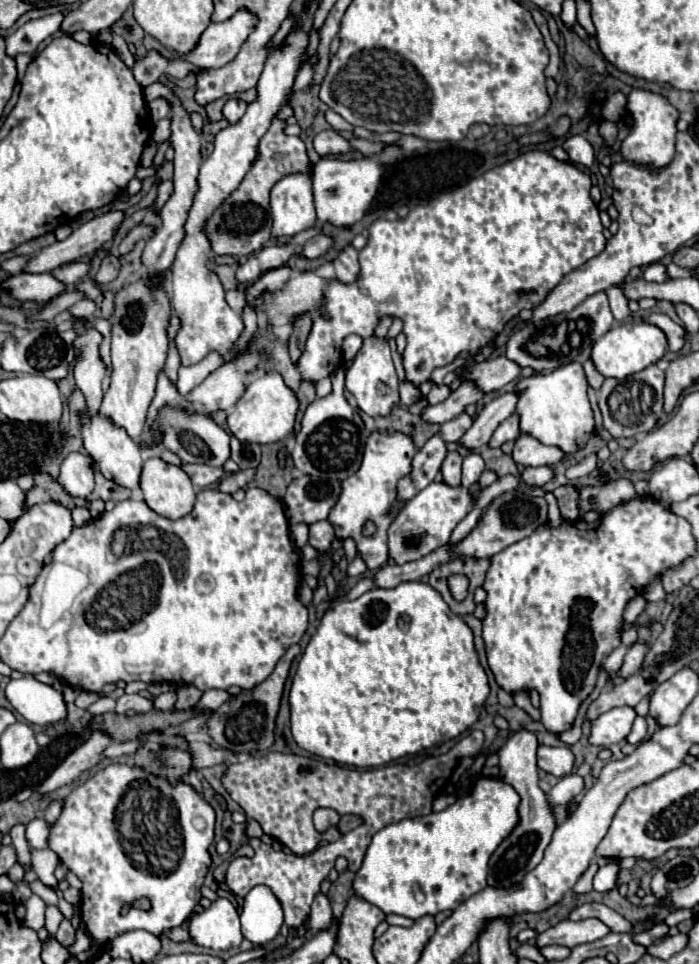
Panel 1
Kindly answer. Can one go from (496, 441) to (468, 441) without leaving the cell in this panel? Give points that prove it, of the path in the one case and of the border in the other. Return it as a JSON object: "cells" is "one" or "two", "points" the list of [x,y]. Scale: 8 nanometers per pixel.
{"cells":"two","points":[[488,444],[498,425],[515,412]]}

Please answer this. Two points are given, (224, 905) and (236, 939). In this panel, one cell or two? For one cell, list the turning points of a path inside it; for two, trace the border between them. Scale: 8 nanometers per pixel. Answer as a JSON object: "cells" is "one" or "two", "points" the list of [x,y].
{"cells":"one","points":[[229,931]]}

